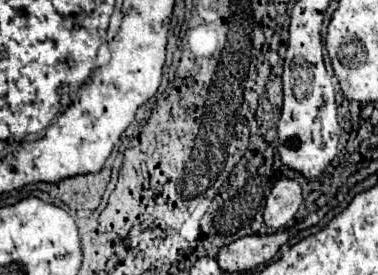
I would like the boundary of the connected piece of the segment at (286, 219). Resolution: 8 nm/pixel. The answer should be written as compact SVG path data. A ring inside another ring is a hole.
M281 178L271 188L267 204L263 210L263 220L271 228L285 228L295 218L297 210L303 204L301 184L293 178Z

